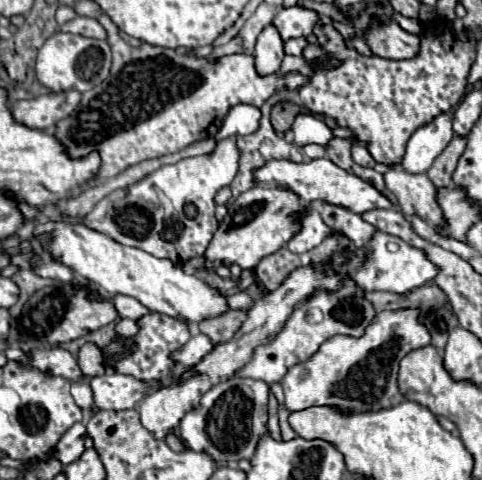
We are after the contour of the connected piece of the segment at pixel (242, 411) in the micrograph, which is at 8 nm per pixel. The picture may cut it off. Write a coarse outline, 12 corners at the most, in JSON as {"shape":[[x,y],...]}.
{"shape":[[231,377],[181,419],[189,449],[249,459],[269,387]]}

